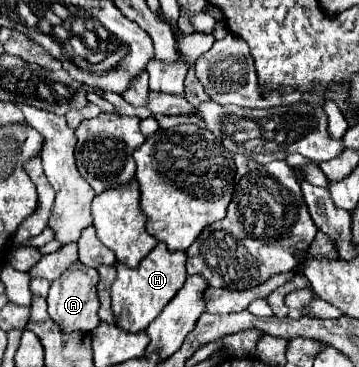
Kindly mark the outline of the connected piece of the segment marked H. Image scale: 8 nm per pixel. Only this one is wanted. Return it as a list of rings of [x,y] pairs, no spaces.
[[[158,243],[148,257],[136,269],[126,265],[116,265],[118,277],[112,285],[112,311],[116,317],[116,325],[128,333],[144,331],[158,313],[168,305],[168,301],[182,289],[186,281],[186,253],[170,253],[166,245]]]

